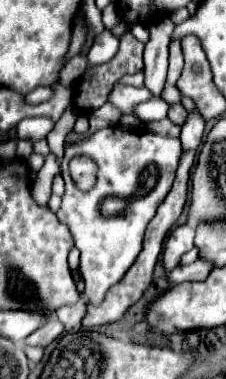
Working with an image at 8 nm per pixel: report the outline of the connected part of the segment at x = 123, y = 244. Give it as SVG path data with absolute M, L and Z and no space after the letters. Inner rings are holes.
M108 126L82 142L66 146L62 158L66 192L56 214L60 222L70 228L76 248L80 250L80 274L86 282L84 296L90 304L100 304L106 292L116 282L120 282L120 278L140 254L144 230L174 182L180 150L182 146L178 138L160 136L148 130L126 132L118 126ZM74 156L88 156L98 166L96 186L86 192L74 184L68 172L68 162ZM118 200L122 200L122 206L106 208L106 202L112 202L112 206L116 206Z

